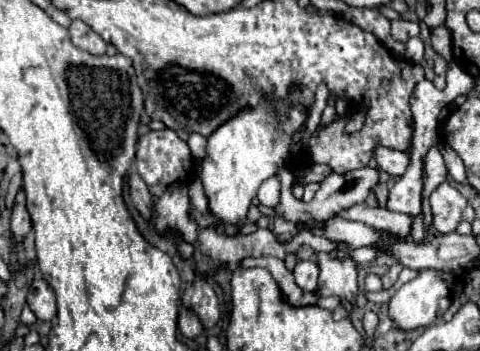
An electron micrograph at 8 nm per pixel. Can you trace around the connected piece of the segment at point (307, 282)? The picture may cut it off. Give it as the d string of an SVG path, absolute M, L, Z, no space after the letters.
M299 261L295 265L295 283L305 291L305 293L315 293L317 291L317 277L319 277L319 267L313 261Z

